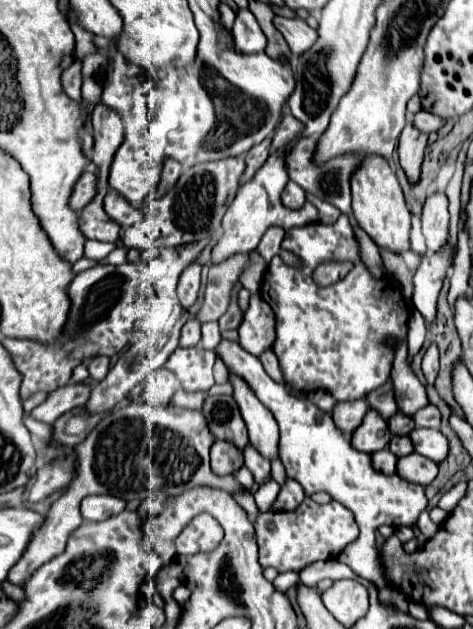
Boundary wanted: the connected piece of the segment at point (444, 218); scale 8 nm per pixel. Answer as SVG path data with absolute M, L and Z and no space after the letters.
M432 194L426 200L424 210L422 210L422 234L426 238L426 246L428 246L430 252L442 250L442 244L448 242L448 220L450 220L450 214L448 214L448 198L446 198L446 194Z

